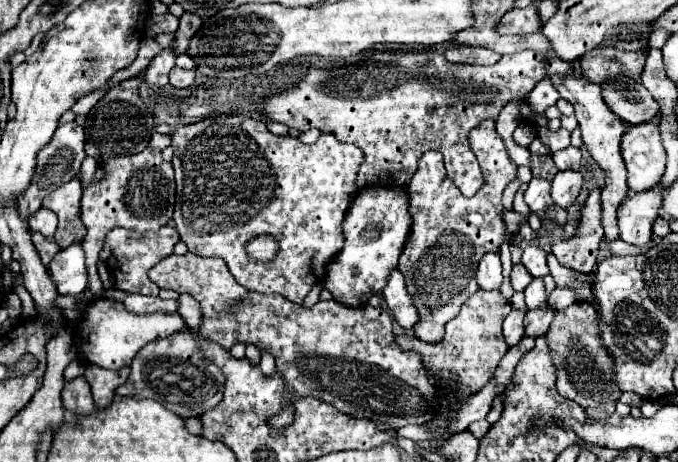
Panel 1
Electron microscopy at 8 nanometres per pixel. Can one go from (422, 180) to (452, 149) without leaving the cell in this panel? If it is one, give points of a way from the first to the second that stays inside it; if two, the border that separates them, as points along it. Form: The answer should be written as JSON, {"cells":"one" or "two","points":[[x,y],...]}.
{"cells":"two","points":[[407,187],[412,176],[416,173],[422,154],[430,150],[439,150],[443,154],[447,175],[464,195]]}

